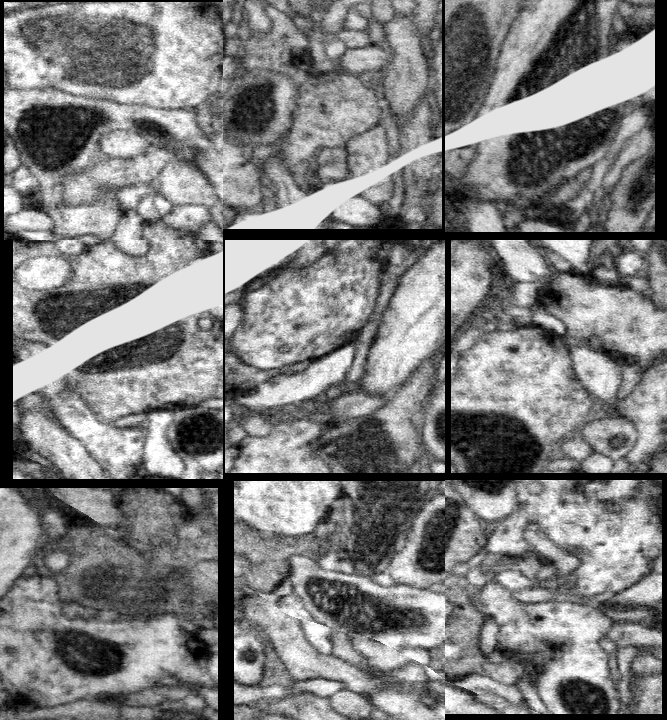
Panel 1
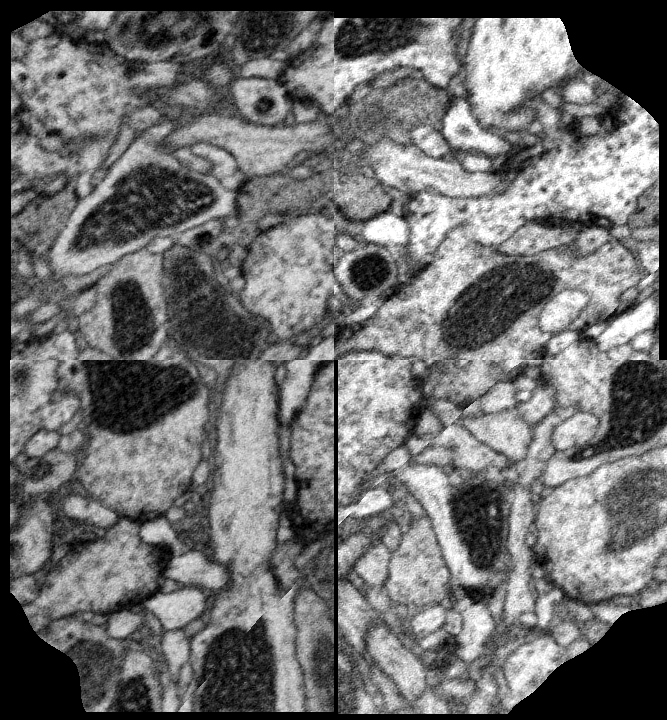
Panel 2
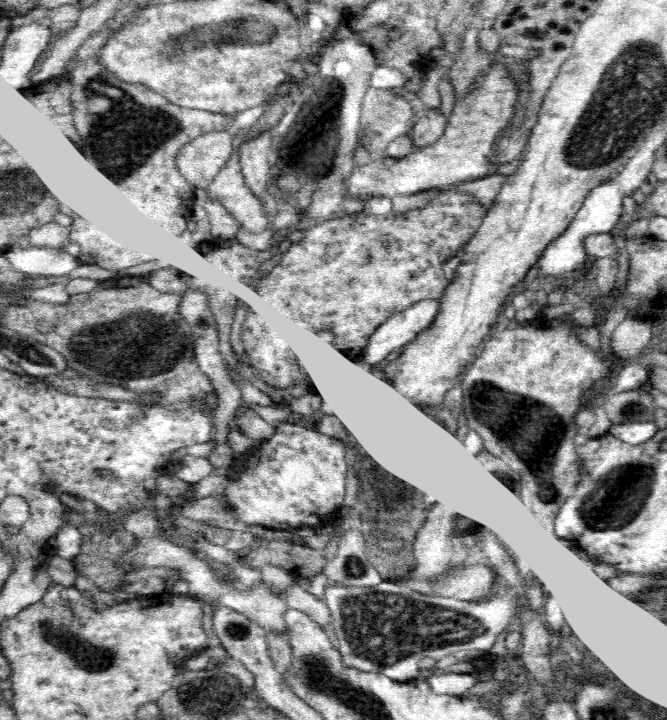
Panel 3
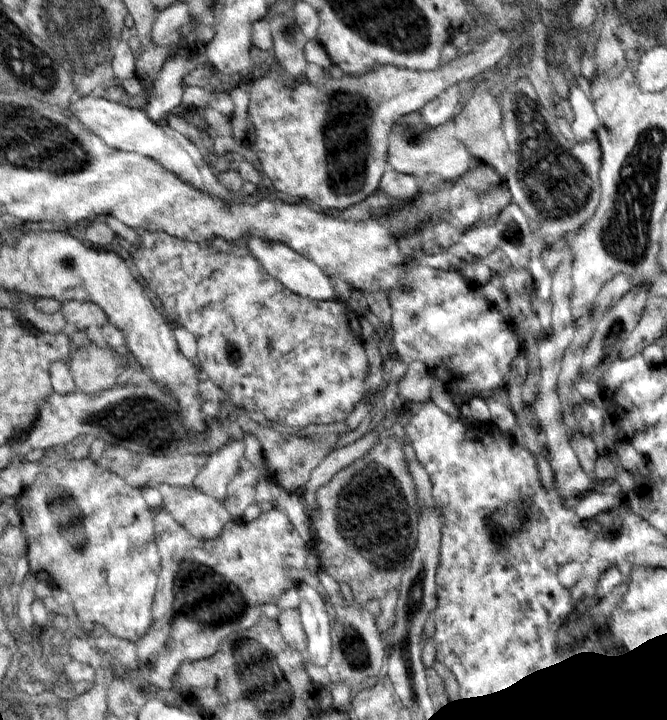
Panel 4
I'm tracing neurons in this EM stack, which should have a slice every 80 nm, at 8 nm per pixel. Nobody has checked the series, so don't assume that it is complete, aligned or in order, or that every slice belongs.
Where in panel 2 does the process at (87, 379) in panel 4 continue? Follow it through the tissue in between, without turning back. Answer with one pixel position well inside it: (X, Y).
(416, 573)

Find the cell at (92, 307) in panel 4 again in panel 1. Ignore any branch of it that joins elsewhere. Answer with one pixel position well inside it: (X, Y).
(369, 155)

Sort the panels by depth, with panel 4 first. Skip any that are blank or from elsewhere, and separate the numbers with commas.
4, 3, 2, 1

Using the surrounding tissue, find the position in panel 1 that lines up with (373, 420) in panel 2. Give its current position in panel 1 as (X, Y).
(290, 291)

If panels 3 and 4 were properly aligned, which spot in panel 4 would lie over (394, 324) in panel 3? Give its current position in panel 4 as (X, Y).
(303, 286)

